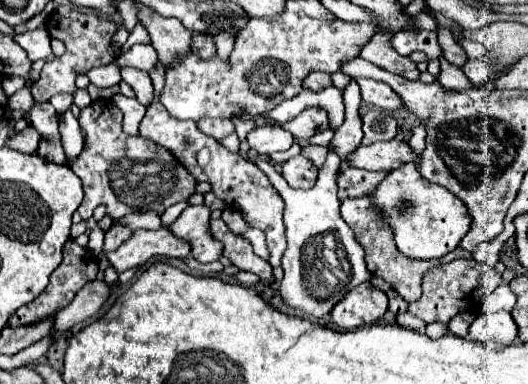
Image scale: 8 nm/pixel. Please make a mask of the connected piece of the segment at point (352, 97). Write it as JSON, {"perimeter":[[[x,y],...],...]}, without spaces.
{"perimeter":[[[351,79],[351,83],[345,87],[345,123],[335,131],[329,147],[333,149],[333,153],[337,153],[341,157],[341,161],[347,159],[347,155],[351,155],[363,139],[363,131],[361,131],[361,117],[359,117],[359,105],[361,105],[361,95],[359,95],[359,85],[355,79]]]}

